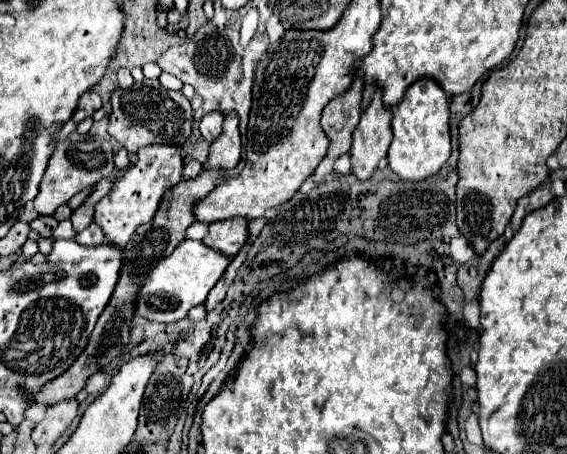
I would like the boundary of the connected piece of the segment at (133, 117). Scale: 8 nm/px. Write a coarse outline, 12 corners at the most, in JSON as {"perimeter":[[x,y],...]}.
{"perimeter":[[143,79],[111,97],[109,135],[131,155],[181,147],[193,109]]}

